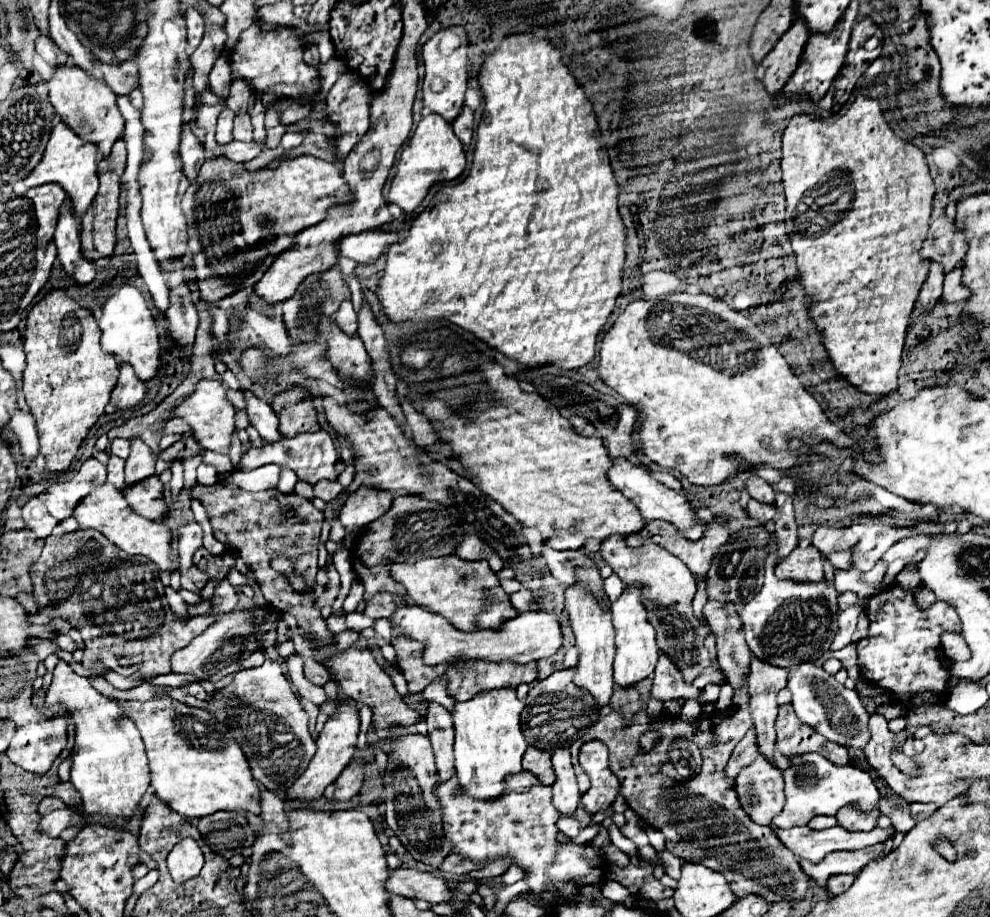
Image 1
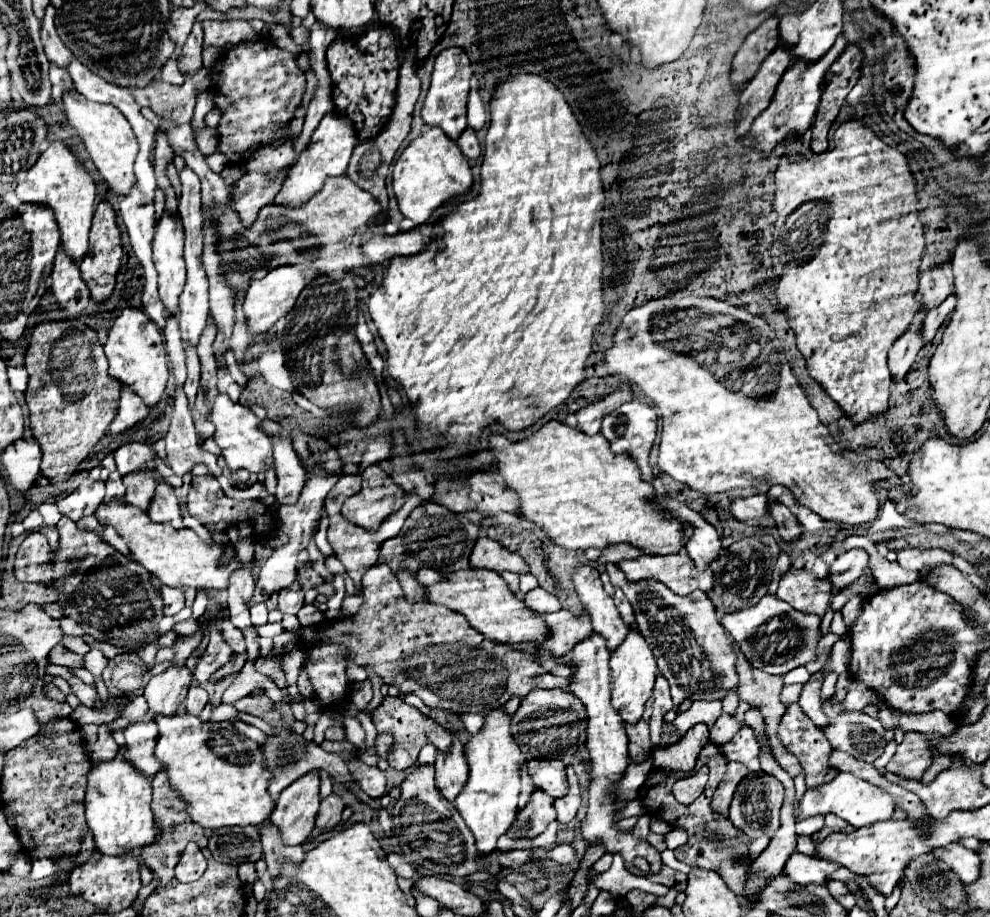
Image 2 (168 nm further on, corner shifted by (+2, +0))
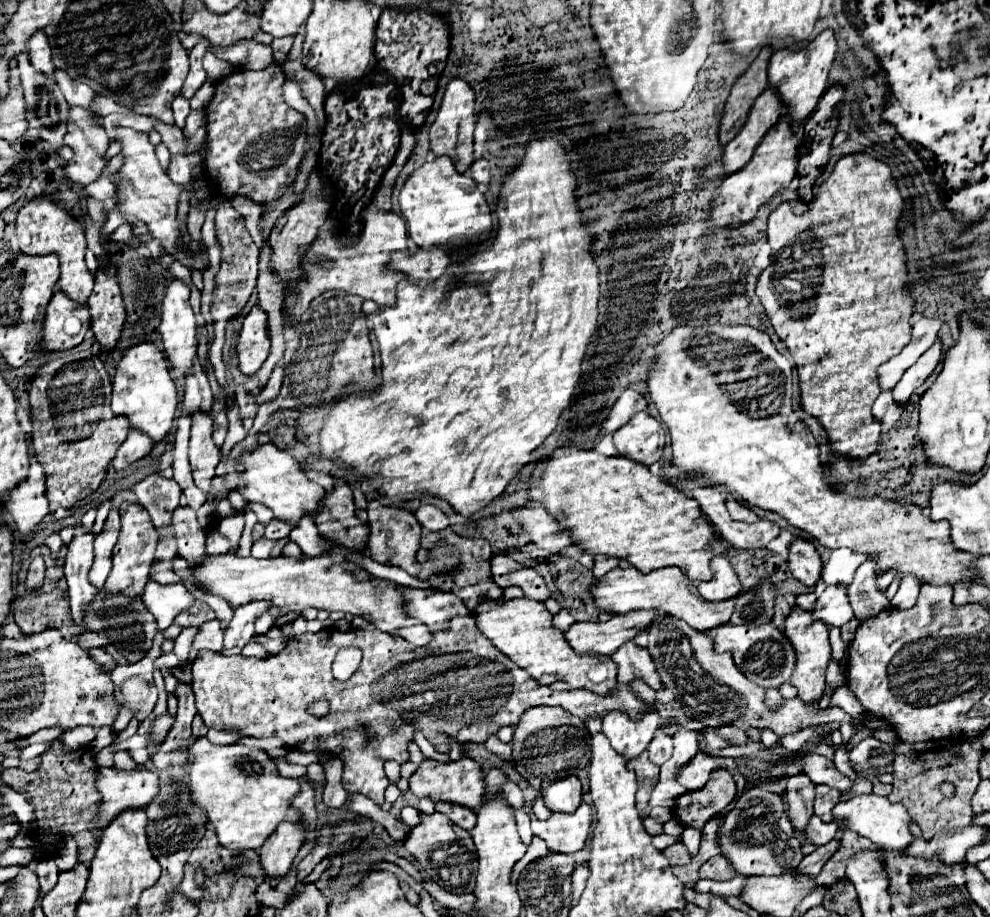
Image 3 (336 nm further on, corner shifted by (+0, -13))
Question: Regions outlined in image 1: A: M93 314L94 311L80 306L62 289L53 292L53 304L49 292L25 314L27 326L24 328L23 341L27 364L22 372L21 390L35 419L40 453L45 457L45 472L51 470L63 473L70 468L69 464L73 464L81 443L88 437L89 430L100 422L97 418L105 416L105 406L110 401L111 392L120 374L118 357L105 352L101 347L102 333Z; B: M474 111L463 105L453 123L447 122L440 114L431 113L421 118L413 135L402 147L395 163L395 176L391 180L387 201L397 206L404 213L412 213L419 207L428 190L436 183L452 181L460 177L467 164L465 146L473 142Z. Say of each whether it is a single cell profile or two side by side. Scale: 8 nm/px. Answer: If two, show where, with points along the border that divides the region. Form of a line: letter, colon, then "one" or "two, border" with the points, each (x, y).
A: one
B: two, border (451, 123), (451, 129), (454, 134), (465, 145)

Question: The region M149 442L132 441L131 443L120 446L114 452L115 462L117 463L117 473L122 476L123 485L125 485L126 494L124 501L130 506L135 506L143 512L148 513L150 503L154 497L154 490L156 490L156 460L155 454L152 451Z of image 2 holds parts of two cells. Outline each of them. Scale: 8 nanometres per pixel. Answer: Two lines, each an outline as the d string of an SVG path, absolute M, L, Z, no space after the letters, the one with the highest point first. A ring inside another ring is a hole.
M141 439L120 446L114 452L117 473L125 477L126 474L131 474L134 471L156 471L155 454L152 450L149 442L143 442Z
M141 470L122 477L122 482L126 489L126 494L124 495L126 504L148 513L150 503L154 497L154 490L158 485L155 473L156 471L154 470Z

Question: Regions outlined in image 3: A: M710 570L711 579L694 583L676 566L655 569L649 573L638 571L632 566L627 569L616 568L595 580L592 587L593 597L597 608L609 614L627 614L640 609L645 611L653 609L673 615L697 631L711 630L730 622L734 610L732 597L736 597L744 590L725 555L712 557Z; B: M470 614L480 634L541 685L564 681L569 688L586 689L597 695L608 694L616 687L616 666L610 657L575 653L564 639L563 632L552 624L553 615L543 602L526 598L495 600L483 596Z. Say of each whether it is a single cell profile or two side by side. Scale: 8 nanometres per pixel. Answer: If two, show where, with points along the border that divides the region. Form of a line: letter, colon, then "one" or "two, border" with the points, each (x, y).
A: two, border (696, 583), (697, 591), (709, 601), (731, 598)
B: one

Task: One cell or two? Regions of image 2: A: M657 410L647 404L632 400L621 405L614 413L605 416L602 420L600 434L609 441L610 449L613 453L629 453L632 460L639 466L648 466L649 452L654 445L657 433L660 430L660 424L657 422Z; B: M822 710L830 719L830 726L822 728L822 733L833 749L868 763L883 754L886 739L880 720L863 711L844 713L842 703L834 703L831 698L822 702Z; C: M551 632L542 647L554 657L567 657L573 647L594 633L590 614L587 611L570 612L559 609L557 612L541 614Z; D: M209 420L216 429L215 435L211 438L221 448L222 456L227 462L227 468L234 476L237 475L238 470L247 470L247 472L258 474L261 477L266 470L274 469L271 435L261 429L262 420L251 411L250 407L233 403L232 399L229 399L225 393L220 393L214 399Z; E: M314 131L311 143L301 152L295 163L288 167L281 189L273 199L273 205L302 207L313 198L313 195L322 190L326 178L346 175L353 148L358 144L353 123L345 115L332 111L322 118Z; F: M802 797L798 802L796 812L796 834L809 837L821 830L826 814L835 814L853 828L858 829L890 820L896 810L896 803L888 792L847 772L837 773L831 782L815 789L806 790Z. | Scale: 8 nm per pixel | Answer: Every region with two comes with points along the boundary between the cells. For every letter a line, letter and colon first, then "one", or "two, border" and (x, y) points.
A: one
B: one
C: one
D: one
E: one
F: two, border (824, 815), (818, 814), (797, 819)

